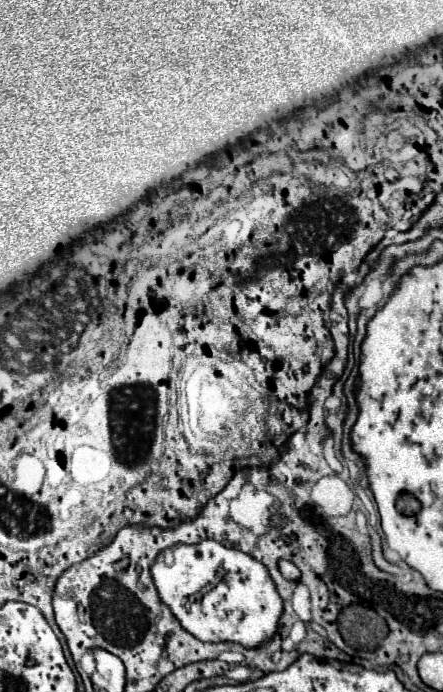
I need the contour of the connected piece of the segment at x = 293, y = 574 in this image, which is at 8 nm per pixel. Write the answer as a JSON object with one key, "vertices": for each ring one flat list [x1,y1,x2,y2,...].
{"vertices":[[279,560,279,570,281,570,281,574,287,578,287,580,297,580,299,578,299,568,293,564,293,562,289,562,289,560]]}

